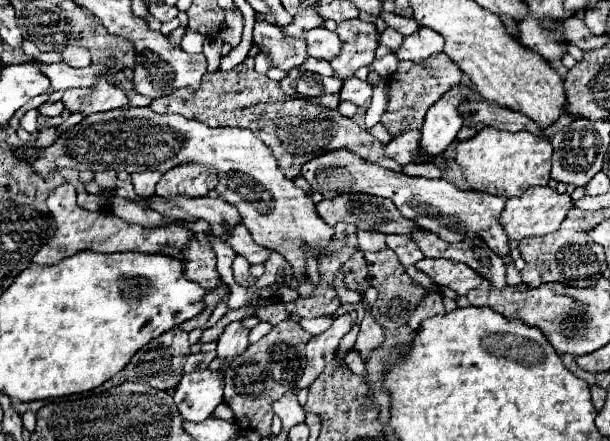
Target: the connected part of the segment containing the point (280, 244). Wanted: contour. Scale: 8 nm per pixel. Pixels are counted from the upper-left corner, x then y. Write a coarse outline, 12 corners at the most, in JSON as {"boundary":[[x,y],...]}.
{"boundary":[[148,108],[86,116],[38,152],[56,168],[216,166],[216,192],[296,280],[334,228],[246,128]]}

